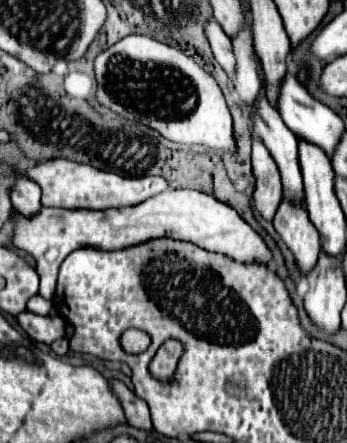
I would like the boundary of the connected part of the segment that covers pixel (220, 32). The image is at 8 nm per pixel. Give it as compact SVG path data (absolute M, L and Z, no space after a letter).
M214 19L204 21L204 33L210 41L210 47L212 47L216 61L224 67L224 71L228 75L232 75L234 73L234 53L232 53L230 37L224 33L224 29Z

